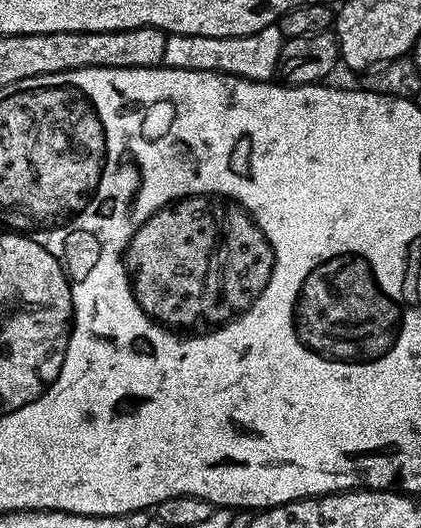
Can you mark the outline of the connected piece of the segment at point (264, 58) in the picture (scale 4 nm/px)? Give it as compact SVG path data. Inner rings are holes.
M271 24L252 32L249 36L213 37L203 35L167 35L166 50L162 64L166 68L183 70L213 70L216 73L234 74L253 81L270 80L277 72L279 55L285 38L277 25Z

